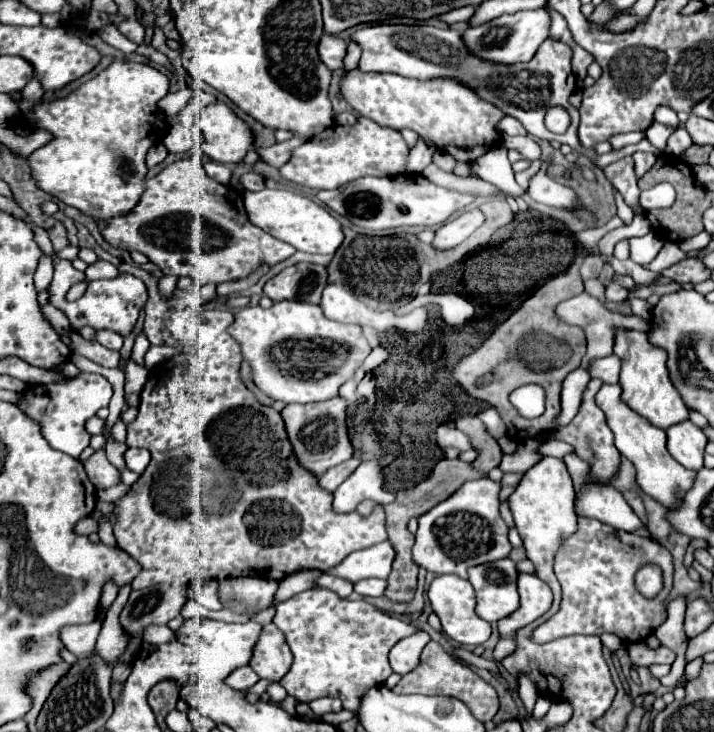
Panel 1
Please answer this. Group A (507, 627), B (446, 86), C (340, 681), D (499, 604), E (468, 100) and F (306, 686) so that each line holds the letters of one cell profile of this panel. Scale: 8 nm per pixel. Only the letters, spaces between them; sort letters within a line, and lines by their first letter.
A
B E
C F
D

